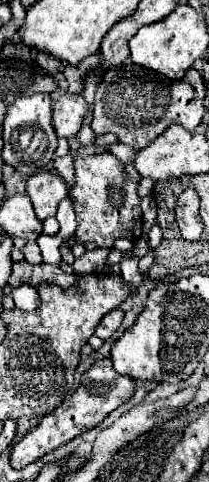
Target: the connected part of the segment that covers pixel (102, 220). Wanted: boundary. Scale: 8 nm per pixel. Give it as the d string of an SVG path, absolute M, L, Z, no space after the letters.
M93 153L75 159L75 183L69 189L69 197L77 215L77 231L73 237L63 239L69 247L71 243L93 241L97 247L113 247L115 239L127 237L137 241L141 237L141 207L137 197L137 183L123 173L121 161L113 153Z

